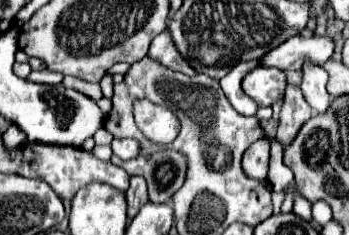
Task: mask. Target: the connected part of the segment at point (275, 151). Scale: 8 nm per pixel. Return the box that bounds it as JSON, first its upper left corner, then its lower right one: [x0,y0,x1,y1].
[268,139,294,193]

